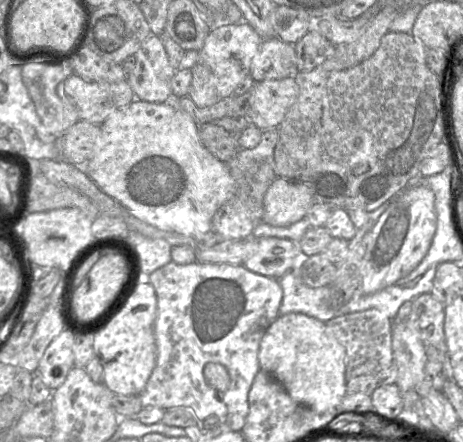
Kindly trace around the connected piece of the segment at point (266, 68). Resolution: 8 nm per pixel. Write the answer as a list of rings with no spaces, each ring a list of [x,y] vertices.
[[[276,37],[264,39],[252,61],[250,76],[256,82],[263,82],[295,77],[297,73],[294,46]]]

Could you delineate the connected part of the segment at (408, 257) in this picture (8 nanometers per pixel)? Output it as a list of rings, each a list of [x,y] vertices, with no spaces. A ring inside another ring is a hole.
[[[409,186],[395,196],[365,237],[365,254],[361,261],[361,292],[374,294],[393,285],[426,256],[437,228],[435,195],[425,186]]]

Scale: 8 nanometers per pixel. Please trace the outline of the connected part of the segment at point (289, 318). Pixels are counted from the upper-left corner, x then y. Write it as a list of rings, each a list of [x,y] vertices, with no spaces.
[[[288,313],[279,317],[266,330],[259,347],[259,364],[270,374],[296,403],[316,413],[335,412],[347,394],[346,352],[326,323],[302,313]]]

